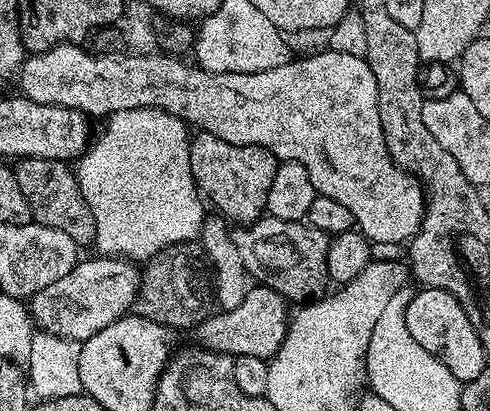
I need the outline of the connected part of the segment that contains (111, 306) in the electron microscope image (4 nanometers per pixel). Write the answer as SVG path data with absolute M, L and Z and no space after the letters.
M121 257L96 258L82 258L71 273L40 289L28 300L29 313L41 331L49 331L64 339L84 341L134 310L141 284L140 270Z

